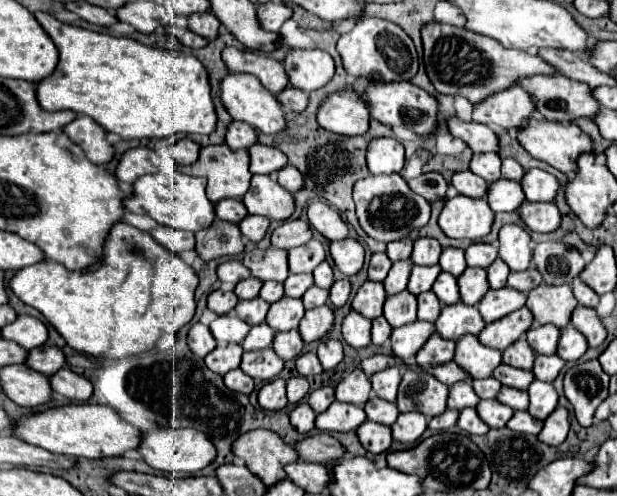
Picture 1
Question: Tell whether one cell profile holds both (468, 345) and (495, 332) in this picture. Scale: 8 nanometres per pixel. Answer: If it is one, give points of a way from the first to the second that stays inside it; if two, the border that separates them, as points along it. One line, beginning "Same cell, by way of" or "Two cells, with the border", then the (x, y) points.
Two cells, with the border (477, 336), (477, 339), (483, 345), (491, 347), (491, 349), (497, 349), (497, 351), (502, 352)

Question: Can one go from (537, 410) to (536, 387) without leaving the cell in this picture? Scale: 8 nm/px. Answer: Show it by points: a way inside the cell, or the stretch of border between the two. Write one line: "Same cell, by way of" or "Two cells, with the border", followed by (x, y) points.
Same cell, by way of (536, 400)

